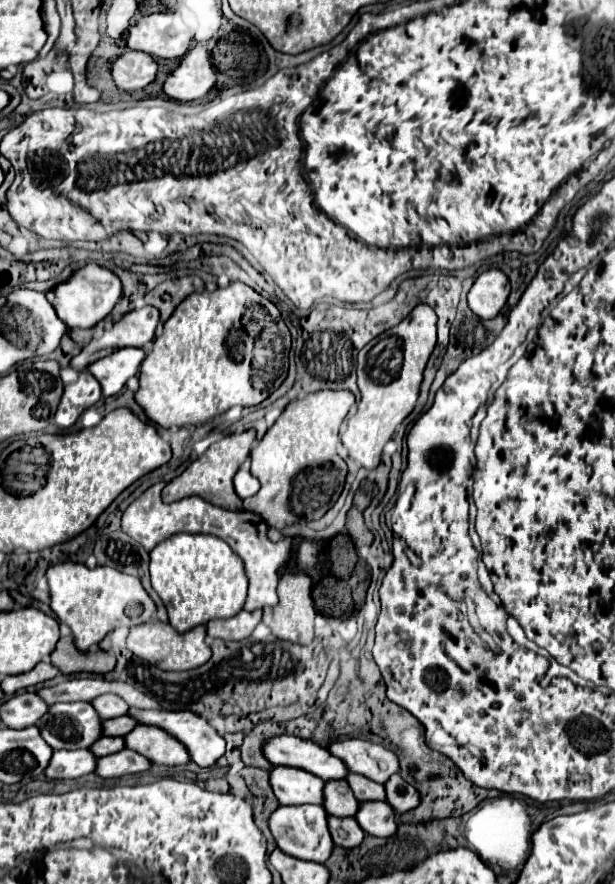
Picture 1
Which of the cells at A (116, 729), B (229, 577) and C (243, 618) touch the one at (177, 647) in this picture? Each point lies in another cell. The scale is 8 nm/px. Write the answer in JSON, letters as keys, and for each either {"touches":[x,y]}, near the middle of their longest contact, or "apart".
{"A":"apart","B":{"touches":[187,630]},"C":{"touches":[206,632]}}

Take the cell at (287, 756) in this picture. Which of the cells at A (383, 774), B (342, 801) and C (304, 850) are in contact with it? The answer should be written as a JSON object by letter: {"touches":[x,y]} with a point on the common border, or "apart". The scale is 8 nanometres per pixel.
{"A":{"touches":[339,759]},"B":{"touches":[334,780]},"C":"apart"}

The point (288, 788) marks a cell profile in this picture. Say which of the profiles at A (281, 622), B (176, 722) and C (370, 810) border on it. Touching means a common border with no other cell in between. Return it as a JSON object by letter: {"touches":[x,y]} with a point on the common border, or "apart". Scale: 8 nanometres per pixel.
{"A":"apart","B":"apart","C":"apart"}

